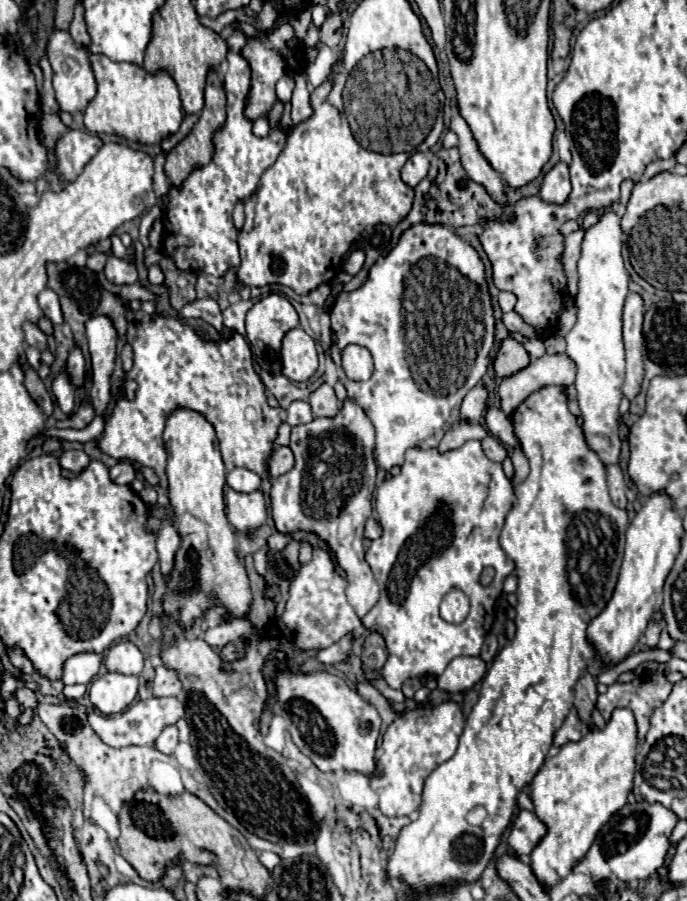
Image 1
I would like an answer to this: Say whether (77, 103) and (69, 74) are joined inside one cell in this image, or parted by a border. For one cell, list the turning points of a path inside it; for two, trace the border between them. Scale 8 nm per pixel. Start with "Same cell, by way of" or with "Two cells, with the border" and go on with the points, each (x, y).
Same cell, by way of (64, 90)

